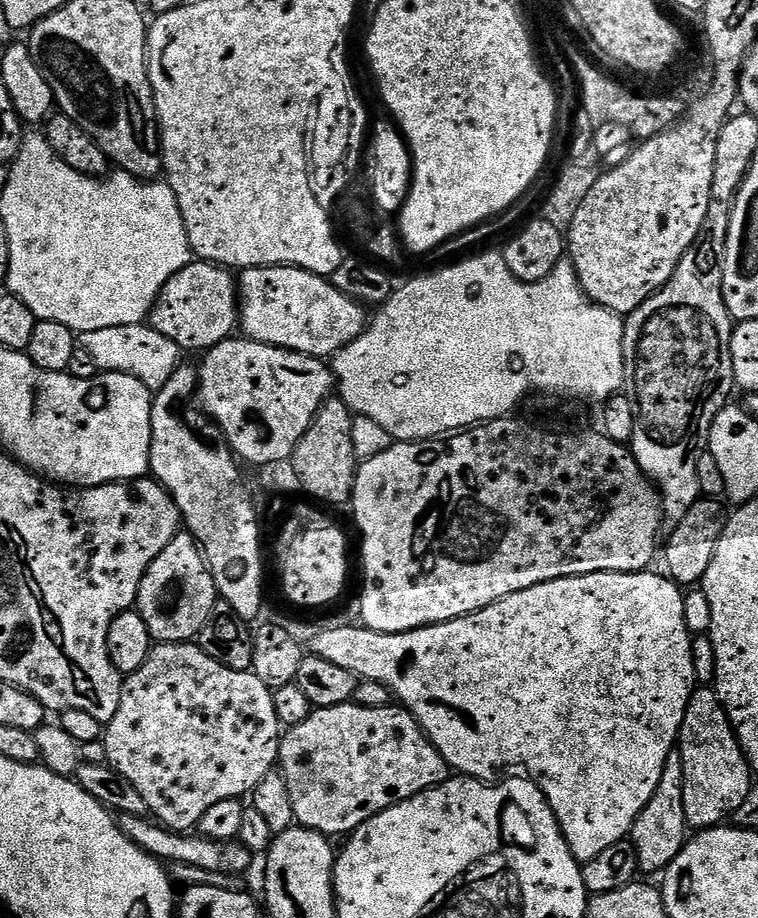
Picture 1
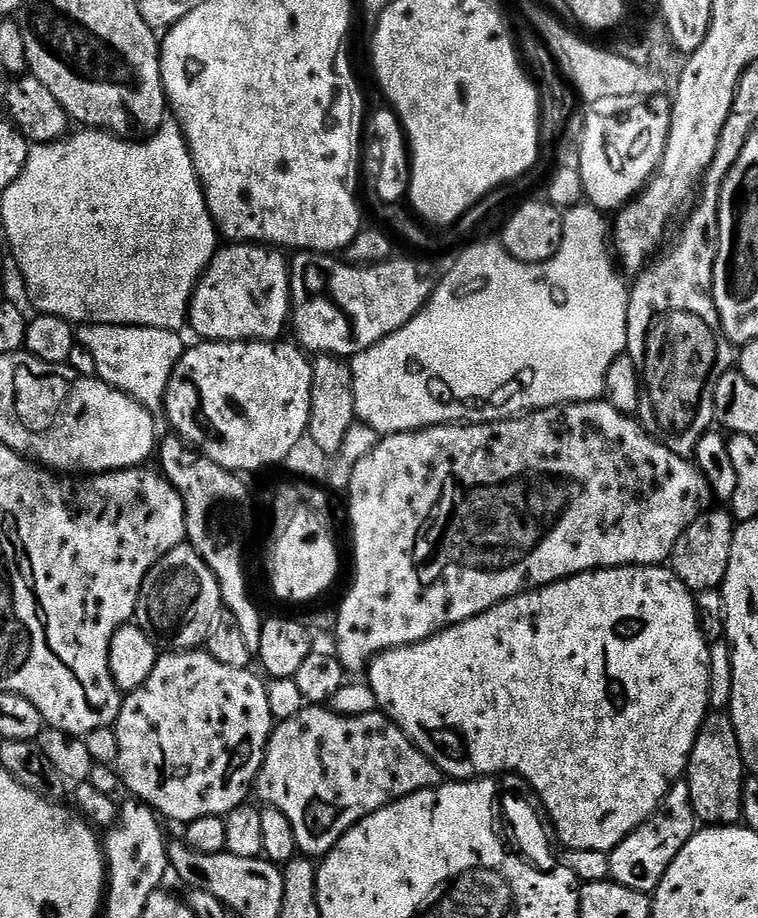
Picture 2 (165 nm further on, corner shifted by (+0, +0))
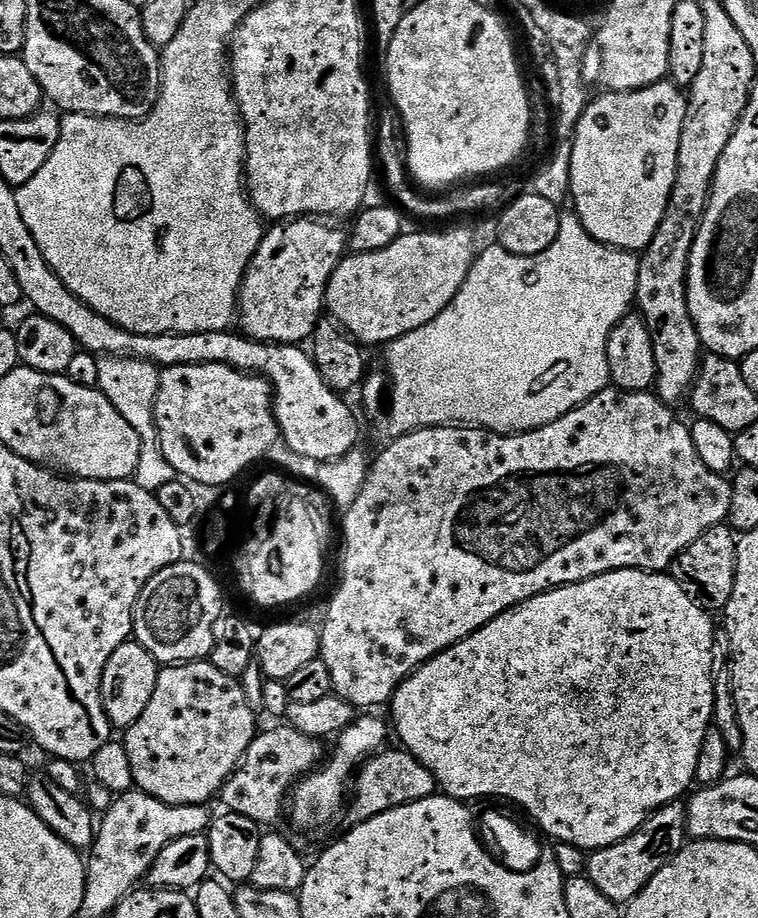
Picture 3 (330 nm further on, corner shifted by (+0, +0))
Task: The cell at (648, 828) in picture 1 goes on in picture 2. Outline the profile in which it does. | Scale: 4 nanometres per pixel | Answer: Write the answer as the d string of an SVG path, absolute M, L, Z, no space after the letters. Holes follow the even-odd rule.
M681 778L664 795L664 801L656 809L656 813L646 822L642 822L642 826L635 828L618 847L608 853L612 883L626 886L626 890L645 894L655 893L666 870L670 870L682 846L690 842L690 838L697 830L698 821L694 806L691 805L690 786L687 779Z

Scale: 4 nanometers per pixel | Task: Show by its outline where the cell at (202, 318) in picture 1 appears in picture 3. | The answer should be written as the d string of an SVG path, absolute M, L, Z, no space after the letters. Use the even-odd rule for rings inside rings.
M293 218L287 222L273 223L265 231L240 287L238 328L243 335L267 344L303 345L311 341L318 322L326 312L324 299L330 278L344 259L350 244L345 229L343 232L342 229L331 228L328 224L331 223L321 222L316 218Z

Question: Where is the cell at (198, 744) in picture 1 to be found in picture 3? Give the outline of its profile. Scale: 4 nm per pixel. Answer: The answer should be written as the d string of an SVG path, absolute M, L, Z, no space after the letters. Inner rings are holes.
M207 659L161 667L158 674L158 682L154 686L154 694L150 697L150 703L146 705L142 718L138 718L138 722L131 724L123 733L124 737L122 737L126 755L130 758L130 770L134 770L135 787L141 792L150 794L154 798L158 798L162 802L173 804L174 806L207 805L209 803L208 800L215 801L219 797L222 786L232 777L232 773L236 771L237 766L242 762L242 758L246 754L250 742L258 734L256 720L258 720L258 713L250 708L250 703L246 700L246 694L243 692L241 681L235 676L222 674L222 670L218 670L218 666L214 666Z

